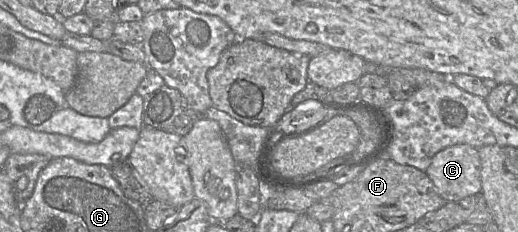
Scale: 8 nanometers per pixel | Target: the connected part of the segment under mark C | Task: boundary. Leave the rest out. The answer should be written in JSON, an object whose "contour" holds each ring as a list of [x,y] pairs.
{"contour":[[[455,144],[439,151],[425,173],[446,202],[481,193],[478,149],[468,144]]]}

